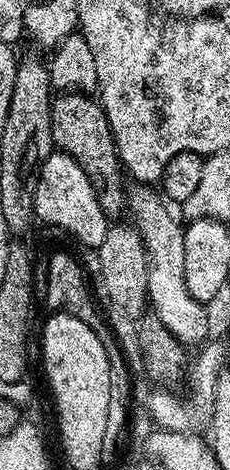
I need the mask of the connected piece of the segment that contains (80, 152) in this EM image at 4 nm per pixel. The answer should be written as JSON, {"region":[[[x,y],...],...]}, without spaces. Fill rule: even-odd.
{"region":[[[74,92],[60,93],[51,99],[51,118],[54,149],[77,160],[81,172],[89,176],[89,184],[93,184],[97,198],[101,198],[107,188],[125,186],[125,166],[119,157],[119,148],[115,144],[107,113],[94,97]]]}

